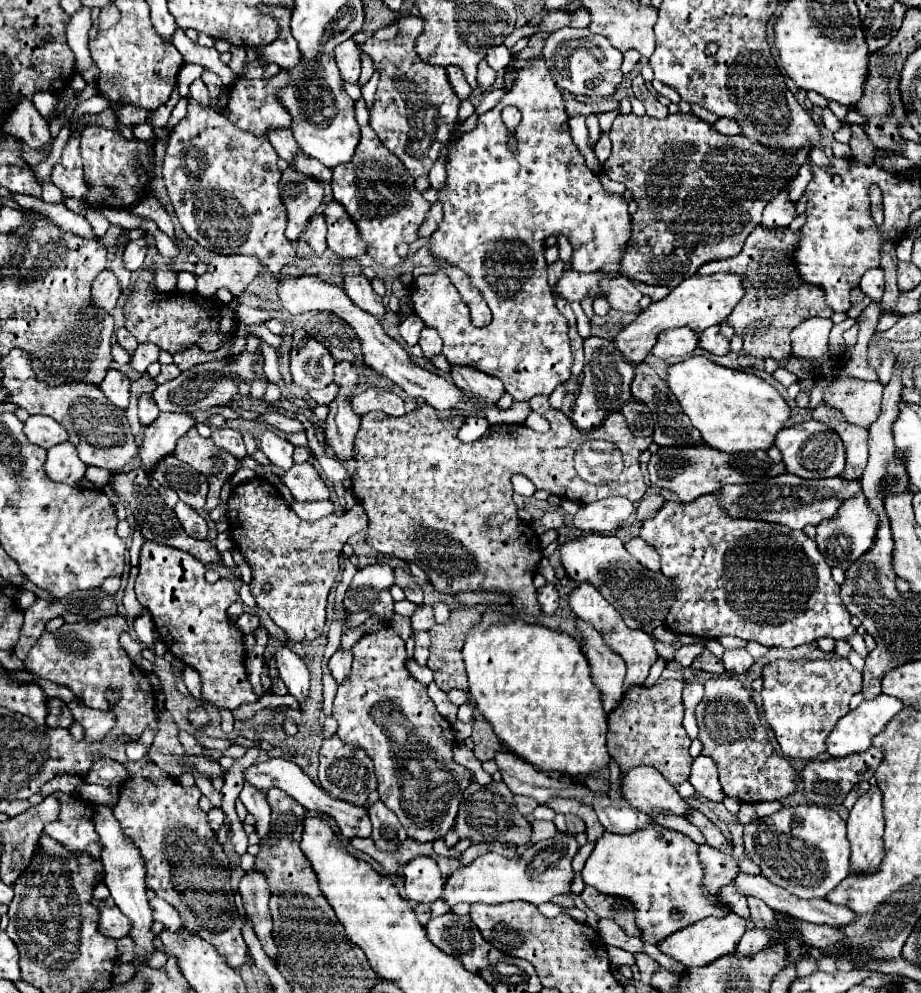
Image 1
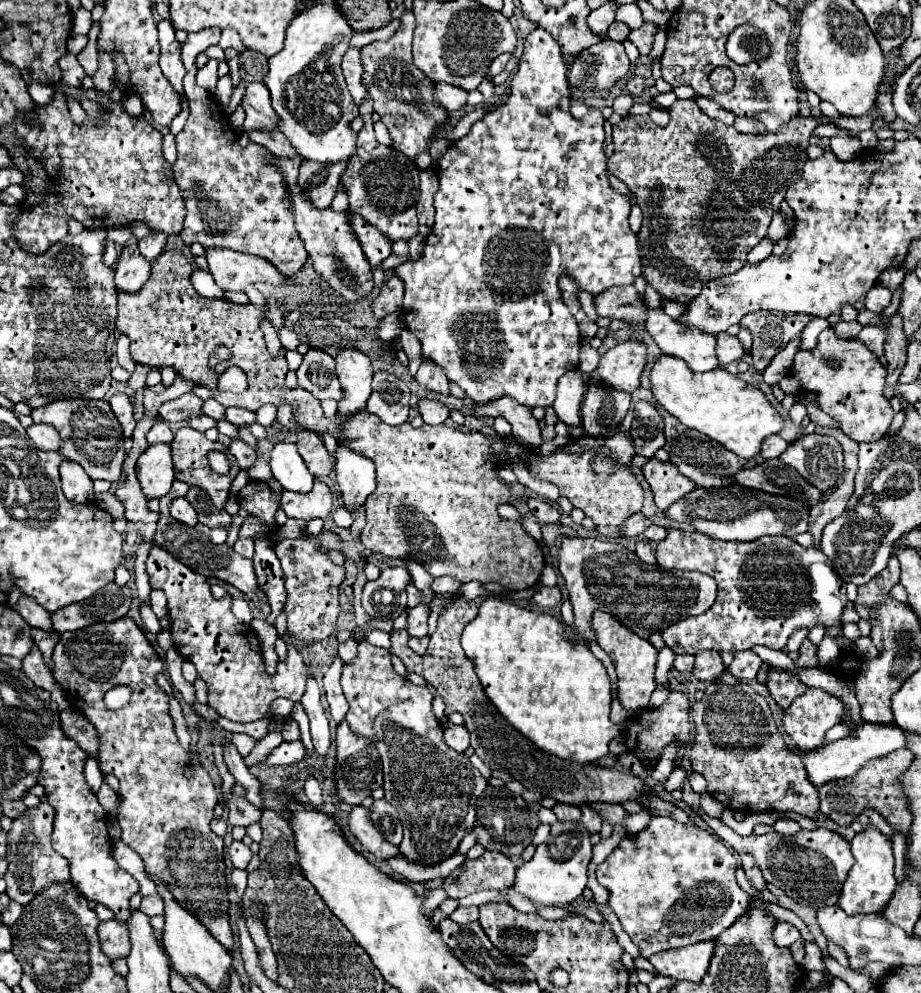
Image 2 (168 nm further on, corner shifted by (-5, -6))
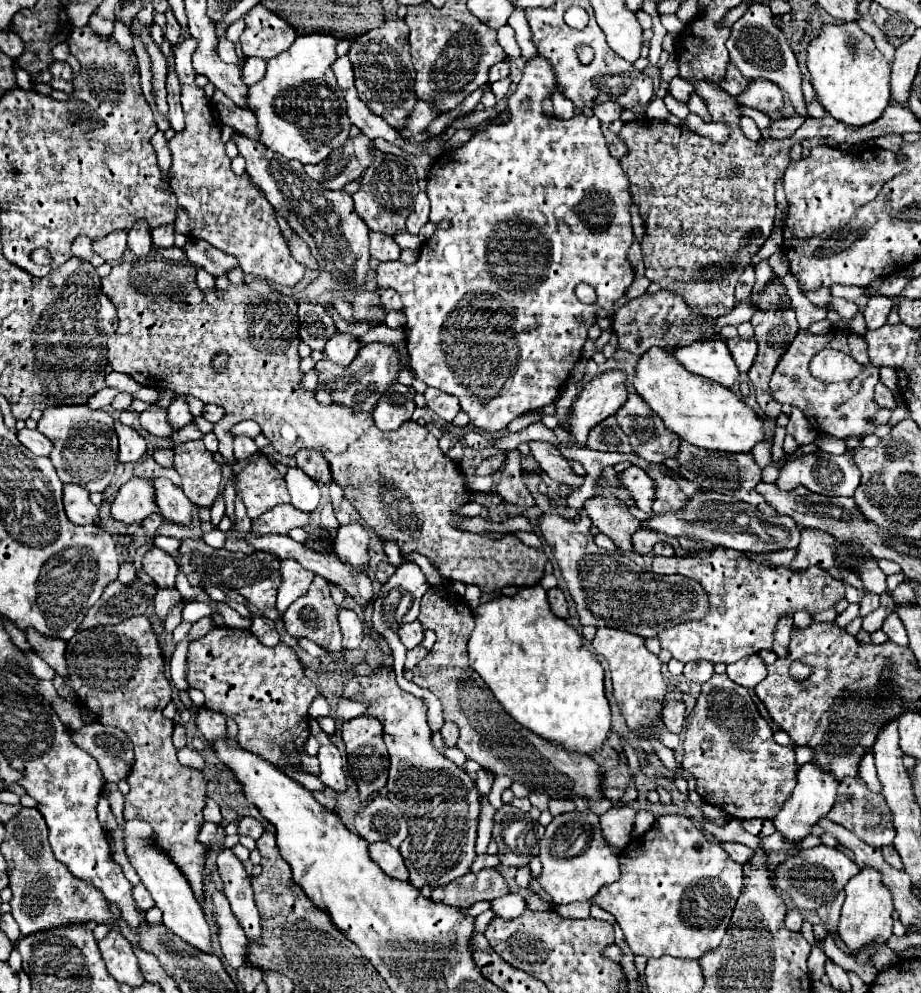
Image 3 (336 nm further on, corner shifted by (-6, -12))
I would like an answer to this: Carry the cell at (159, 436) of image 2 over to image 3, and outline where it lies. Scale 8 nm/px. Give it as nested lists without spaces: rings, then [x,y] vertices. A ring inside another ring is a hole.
[[[158,449],[158,451],[152,453],[152,459],[154,459],[160,467],[172,467],[174,455],[172,455],[172,449]]]

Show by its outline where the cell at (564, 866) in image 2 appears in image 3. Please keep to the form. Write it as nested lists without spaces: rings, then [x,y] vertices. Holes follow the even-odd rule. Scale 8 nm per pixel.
[[[570,811],[554,817],[540,841],[540,861],[544,869],[540,883],[560,905],[592,899],[604,885],[620,879],[618,855],[606,843],[600,829],[600,817],[592,811]]]

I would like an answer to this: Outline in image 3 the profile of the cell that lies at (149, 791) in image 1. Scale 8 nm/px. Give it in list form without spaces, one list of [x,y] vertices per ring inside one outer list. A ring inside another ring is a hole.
[[[130,617],[118,625],[98,625],[92,629],[82,629],[74,639],[70,639],[66,649],[66,665],[70,671],[70,677],[66,679],[66,685],[74,689],[78,703],[96,715],[98,721],[104,725],[112,725],[122,729],[132,745],[134,745],[134,767],[130,771],[130,777],[126,779],[130,785],[130,793],[126,795],[126,807],[124,817],[126,819],[148,819],[156,833],[156,843],[174,859],[174,863],[182,869],[186,879],[190,881],[196,899],[202,901],[202,875],[204,875],[204,855],[206,847],[196,841],[198,831],[204,823],[202,819],[202,807],[206,799],[206,777],[200,771],[194,771],[190,767],[184,767],[176,759],[176,749],[172,745],[172,731],[174,723],[162,715],[162,709],[172,701],[172,685],[168,677],[164,675],[164,659],[160,653],[158,637],[148,621],[148,617]]]

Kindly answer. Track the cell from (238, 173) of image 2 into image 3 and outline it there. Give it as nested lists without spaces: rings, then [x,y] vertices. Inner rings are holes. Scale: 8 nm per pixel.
[[[194,39],[182,41],[174,51],[176,73],[182,87],[180,101],[186,119],[186,129],[168,141],[168,149],[172,153],[170,187],[178,201],[174,221],[176,231],[184,233],[186,237],[206,239],[216,249],[236,257],[244,273],[256,275],[270,283],[294,287],[304,277],[306,267],[294,261],[274,219],[272,205],[266,201],[266,197],[256,191],[248,175],[238,177],[230,169],[230,159],[220,139],[220,125],[214,117],[214,111],[206,105],[204,89],[194,83],[196,71],[190,63],[190,55],[194,53]]]

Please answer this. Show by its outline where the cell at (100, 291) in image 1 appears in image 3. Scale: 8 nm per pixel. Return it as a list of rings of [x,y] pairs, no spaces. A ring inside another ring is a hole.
[[[136,221],[134,227],[128,231],[128,249],[140,259],[148,257],[152,251],[152,237],[150,237],[150,227],[146,221]]]

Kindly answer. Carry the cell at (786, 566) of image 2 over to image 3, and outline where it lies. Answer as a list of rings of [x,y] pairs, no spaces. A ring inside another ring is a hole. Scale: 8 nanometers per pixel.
[[[716,547],[714,551],[696,551],[690,557],[654,557],[652,571],[656,575],[684,575],[696,583],[702,585],[702,589],[708,595],[708,611],[702,619],[698,621],[686,621],[680,625],[674,625],[666,631],[658,633],[662,649],[668,649],[674,659],[678,661],[696,661],[704,659],[710,663],[734,663],[738,659],[744,659],[748,655],[758,653],[760,649],[772,649],[772,639],[774,639],[774,627],[778,619],[782,619],[786,613],[796,613],[800,609],[806,609],[810,613],[824,611],[836,605],[844,597],[844,585],[836,579],[832,579],[824,569],[810,567],[806,571],[788,571],[788,567],[778,567],[778,571],[754,563],[742,553],[726,547]]]

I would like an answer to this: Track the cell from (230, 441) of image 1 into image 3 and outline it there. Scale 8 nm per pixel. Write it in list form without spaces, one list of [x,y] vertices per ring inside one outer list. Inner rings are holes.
[[[238,435],[238,437],[234,437],[234,457],[236,457],[238,461],[248,461],[248,459],[252,459],[256,451],[258,451],[258,447],[256,447],[256,443],[254,443],[252,437],[248,437],[248,435]]]

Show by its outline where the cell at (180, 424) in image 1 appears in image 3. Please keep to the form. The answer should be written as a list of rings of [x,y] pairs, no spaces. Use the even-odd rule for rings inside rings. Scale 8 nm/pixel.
[[[132,477],[126,485],[120,487],[118,495],[114,497],[110,505],[110,515],[124,525],[134,525],[142,523],[150,513],[154,513],[154,509],[156,503],[152,479]]]

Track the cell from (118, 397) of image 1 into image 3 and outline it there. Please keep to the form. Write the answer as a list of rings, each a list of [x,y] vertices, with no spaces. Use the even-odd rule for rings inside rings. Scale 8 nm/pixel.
[[[116,421],[116,435],[120,439],[120,451],[118,451],[118,461],[122,463],[136,463],[148,453],[148,443],[144,437],[138,435],[136,429],[122,425]]]

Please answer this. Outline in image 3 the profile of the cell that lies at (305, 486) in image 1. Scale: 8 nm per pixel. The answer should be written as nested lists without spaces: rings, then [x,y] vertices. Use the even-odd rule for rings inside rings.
[[[278,505],[278,507],[266,511],[264,515],[260,515],[258,519],[254,519],[250,533],[256,537],[288,535],[290,529],[308,527],[308,523],[310,523],[310,515],[302,515],[302,511],[296,511],[296,507],[292,507],[292,505]]]

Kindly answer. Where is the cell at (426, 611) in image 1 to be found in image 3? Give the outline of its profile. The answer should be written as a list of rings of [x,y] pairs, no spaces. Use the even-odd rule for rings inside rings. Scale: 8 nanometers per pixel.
[[[418,621],[404,623],[404,625],[400,625],[400,629],[398,629],[398,637],[400,637],[400,641],[404,643],[406,649],[414,649],[416,645],[420,645],[420,641],[422,641],[422,637],[424,637],[422,625],[420,625]]]

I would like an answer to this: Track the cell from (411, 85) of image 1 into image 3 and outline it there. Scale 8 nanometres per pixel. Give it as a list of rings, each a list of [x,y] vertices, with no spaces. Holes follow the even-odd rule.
[[[388,19],[382,27],[352,39],[352,47],[348,51],[350,63],[354,67],[358,95],[374,95],[374,99],[368,101],[368,109],[396,129],[404,127],[406,115],[416,105],[414,67],[410,61],[410,45],[406,35],[408,27],[404,19]]]

